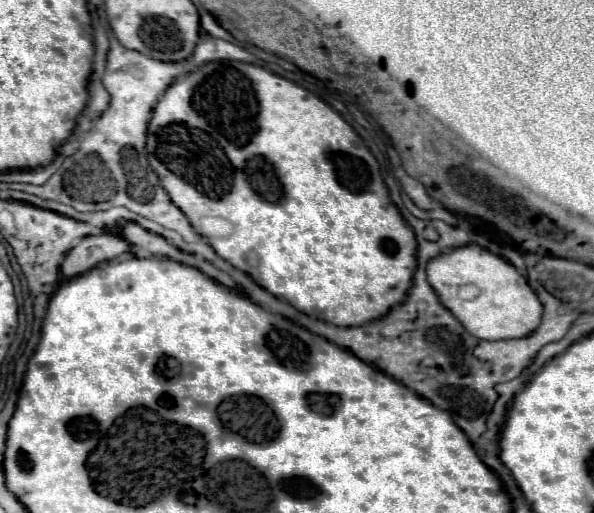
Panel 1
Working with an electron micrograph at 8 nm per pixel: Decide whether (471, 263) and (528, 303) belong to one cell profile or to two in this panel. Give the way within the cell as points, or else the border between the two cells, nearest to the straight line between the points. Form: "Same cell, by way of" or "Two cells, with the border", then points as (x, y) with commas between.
Same cell, by way of (472, 265)

